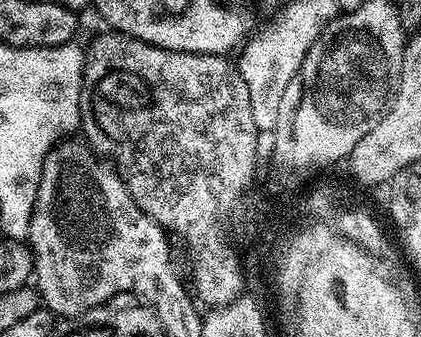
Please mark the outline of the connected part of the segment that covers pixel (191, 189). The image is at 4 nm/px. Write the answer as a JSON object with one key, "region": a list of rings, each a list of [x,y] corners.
{"region":[[[106,33],[99,35],[88,46],[83,61],[83,92],[79,102],[79,117],[81,120],[81,135],[88,147],[96,155],[107,160],[118,171],[123,183],[129,189],[133,201],[137,205],[147,208],[151,215],[155,215],[161,223],[166,223],[166,228],[175,228],[175,235],[182,233],[189,237],[189,244],[195,248],[195,256],[199,267],[193,272],[195,278],[195,291],[198,302],[204,308],[214,309],[224,307],[240,298],[243,291],[243,263],[244,260],[233,249],[227,248],[226,239],[223,238],[221,221],[224,220],[228,208],[232,208],[232,199],[238,196],[241,189],[245,189],[248,179],[251,179],[252,156],[255,151],[255,130],[258,129],[253,119],[253,108],[249,101],[248,86],[242,80],[238,66],[230,63],[230,58],[221,55],[202,55],[201,53],[189,53],[188,51],[170,51],[161,49],[157,45],[149,45],[140,39],[134,39],[131,35],[118,33]]]}

